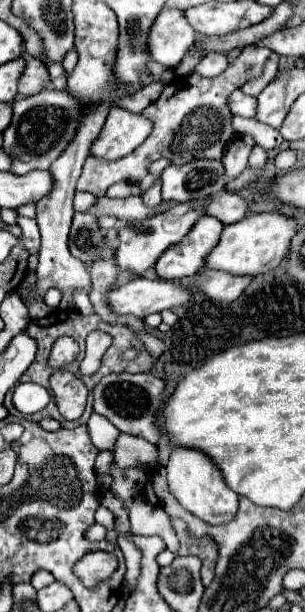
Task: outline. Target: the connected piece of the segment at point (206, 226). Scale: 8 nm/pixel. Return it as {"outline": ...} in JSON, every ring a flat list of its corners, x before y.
{"outline":[[204,216,194,224,194,228,180,240,180,244,170,246,156,262,156,274,162,280,182,280,196,276,206,266,206,256,216,248,224,224]]}

